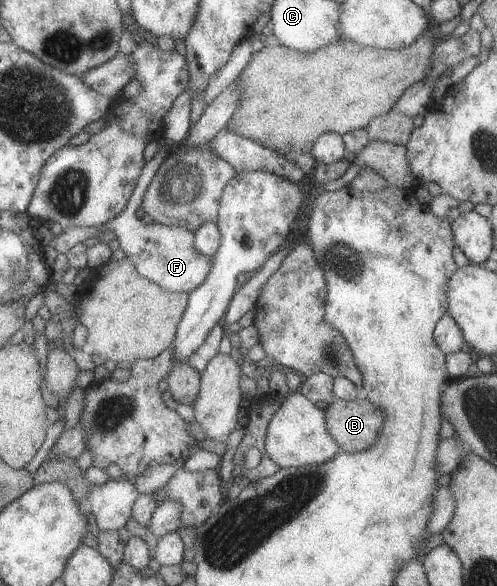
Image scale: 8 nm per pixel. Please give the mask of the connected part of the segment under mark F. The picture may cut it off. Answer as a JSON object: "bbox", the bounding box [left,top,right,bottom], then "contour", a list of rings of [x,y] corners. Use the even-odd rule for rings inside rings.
{"bbox":[105,140,212,293],"contour":[[[165,140],[161,145],[152,159],[146,162],[142,168],[126,207],[115,218],[108,220],[105,228],[107,228],[107,231],[112,230],[116,234],[118,246],[124,252],[124,256],[133,263],[136,271],[143,278],[158,284],[163,290],[169,292],[190,293],[205,280],[212,267],[211,258],[203,256],[194,247],[194,231],[181,228],[181,225],[163,225],[161,223],[145,225],[143,220],[137,218],[137,214],[135,214],[137,207],[141,206],[146,186],[149,184],[151,177],[159,168],[161,161],[168,156],[168,147]]]}

